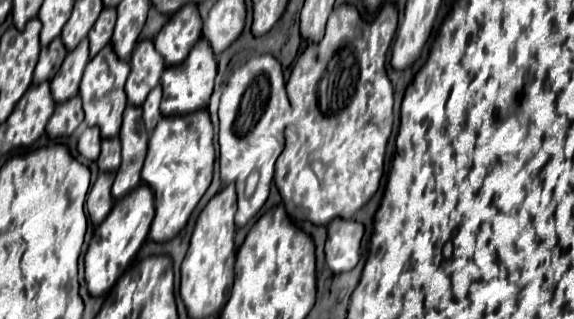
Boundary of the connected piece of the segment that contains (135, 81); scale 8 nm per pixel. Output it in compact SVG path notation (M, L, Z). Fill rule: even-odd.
M150 40L140 42L130 58L130 76L126 82L128 104L142 106L148 92L154 86L158 86L162 72L164 72L164 60L154 50L154 44Z

